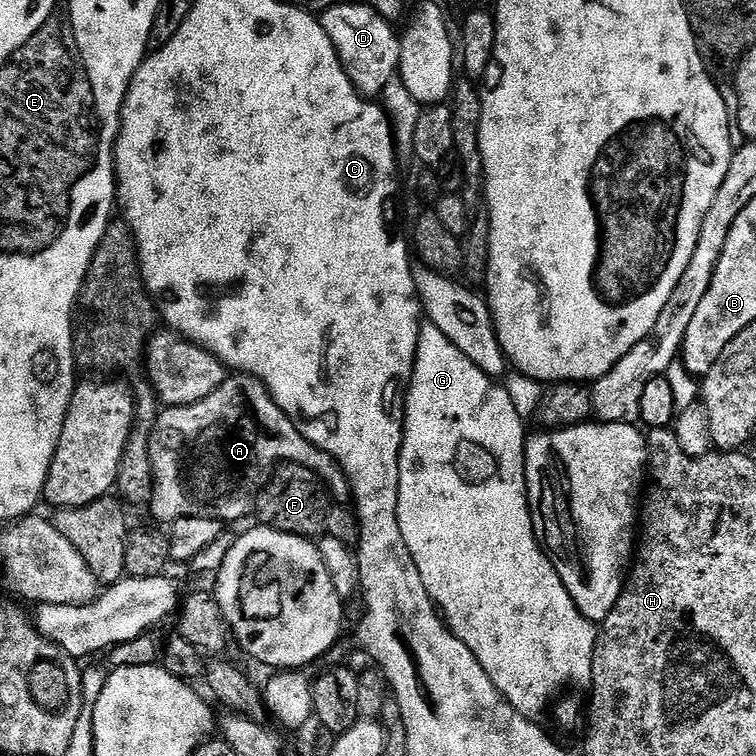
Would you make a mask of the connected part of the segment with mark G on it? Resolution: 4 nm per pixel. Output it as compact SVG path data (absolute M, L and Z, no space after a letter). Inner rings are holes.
M449 347L448 352L424 352L417 351L416 367L412 369L412 375L406 384L406 395L402 400L402 431L404 433L404 445L400 448L400 485L398 486L398 526L406 534L410 534L410 547L412 555L416 557L416 565L418 566L418 574L422 578L422 582L426 586L426 590L430 594L433 604L442 613L443 619L446 621L452 633L461 640L464 645L471 650L474 658L478 658L478 662L482 666L482 670L486 670L486 674L494 682L494 686L500 691L500 695L505 698L512 698L515 692L532 692L532 696L536 700L548 700L555 694L559 688L564 688L567 684L575 682L579 676L587 677L592 670L592 655L596 653L596 641L598 639L598 628L593 621L585 618L578 609L576 604L570 598L570 594L566 590L566 586L562 582L562 578L556 573L556 568L552 565L552 557L544 551L541 541L536 538L536 528L532 525L532 509L528 507L528 480L524 476L524 450L526 447L526 435L524 436L524 420L520 417L520 412L516 409L516 404L512 401L512 396L504 388L499 388L497 381L482 371L466 356L466 354L454 347Z

